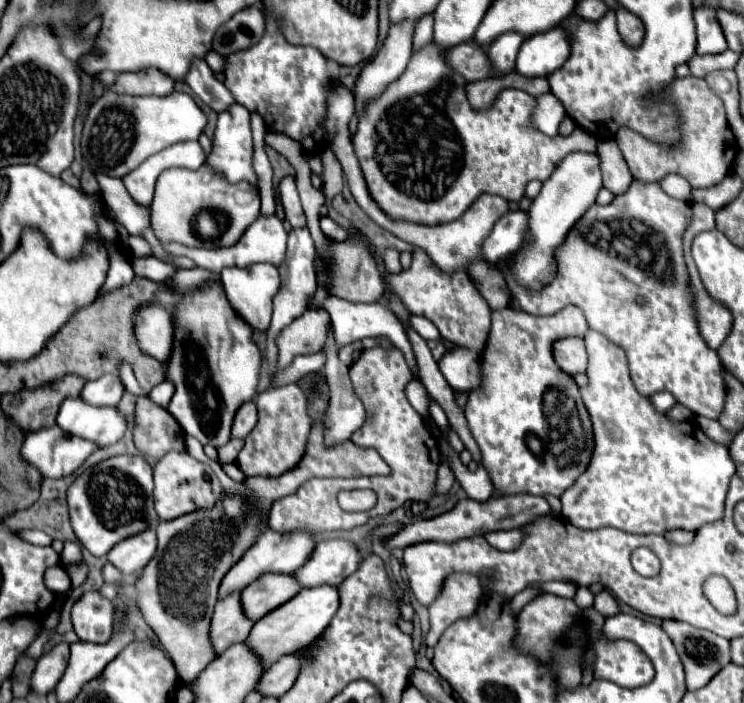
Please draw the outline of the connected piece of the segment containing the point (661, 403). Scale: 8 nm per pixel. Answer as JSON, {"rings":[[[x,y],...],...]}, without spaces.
{"rings":[[[656,392],[650,396],[654,400],[654,406],[660,410],[660,412],[668,412],[676,406],[676,398],[670,394],[670,392]]]}

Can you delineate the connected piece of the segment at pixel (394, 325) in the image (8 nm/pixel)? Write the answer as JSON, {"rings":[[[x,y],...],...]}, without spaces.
{"rings":[[[328,296],[326,302],[324,302],[330,318],[332,318],[332,328],[334,328],[334,342],[336,342],[336,348],[340,350],[342,346],[346,344],[352,344],[356,340],[362,340],[362,338],[368,338],[368,336],[380,336],[380,338],[386,338],[390,340],[398,350],[404,352],[408,364],[412,366],[414,374],[416,374],[416,364],[414,364],[414,352],[410,348],[410,342],[406,340],[406,332],[402,328],[402,324],[398,322],[398,318],[390,312],[390,308],[384,304],[384,302],[374,302],[374,304],[352,304],[352,302],[346,302],[342,298],[336,298],[336,296]]]}

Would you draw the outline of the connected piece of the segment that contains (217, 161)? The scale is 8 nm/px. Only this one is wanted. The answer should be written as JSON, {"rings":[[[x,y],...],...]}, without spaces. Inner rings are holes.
{"rings":[[[232,104],[230,110],[224,110],[218,114],[217,126],[214,132],[214,146],[212,154],[208,156],[208,164],[222,176],[226,176],[230,182],[250,182],[256,184],[256,174],[252,170],[252,132],[250,132],[250,114],[240,104]]]}

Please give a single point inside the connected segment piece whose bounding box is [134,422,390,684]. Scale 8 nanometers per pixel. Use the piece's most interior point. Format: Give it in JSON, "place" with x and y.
{"place":[177,592]}

